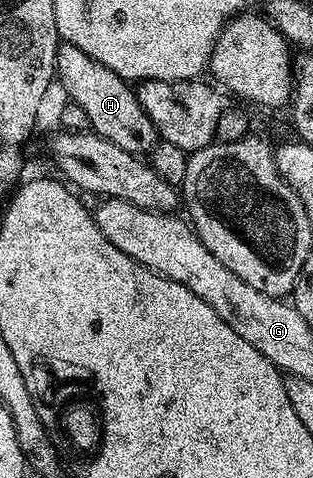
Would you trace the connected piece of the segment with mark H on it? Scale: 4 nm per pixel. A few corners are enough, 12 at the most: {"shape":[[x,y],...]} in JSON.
{"shape":[[62,41],[55,78],[89,130],[138,156],[157,129],[136,91]]}

